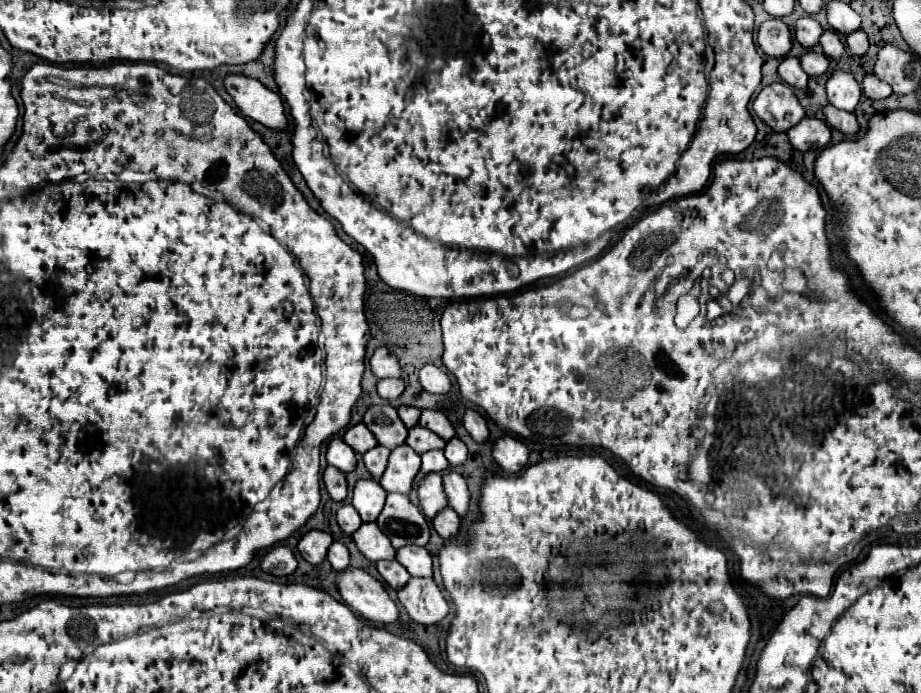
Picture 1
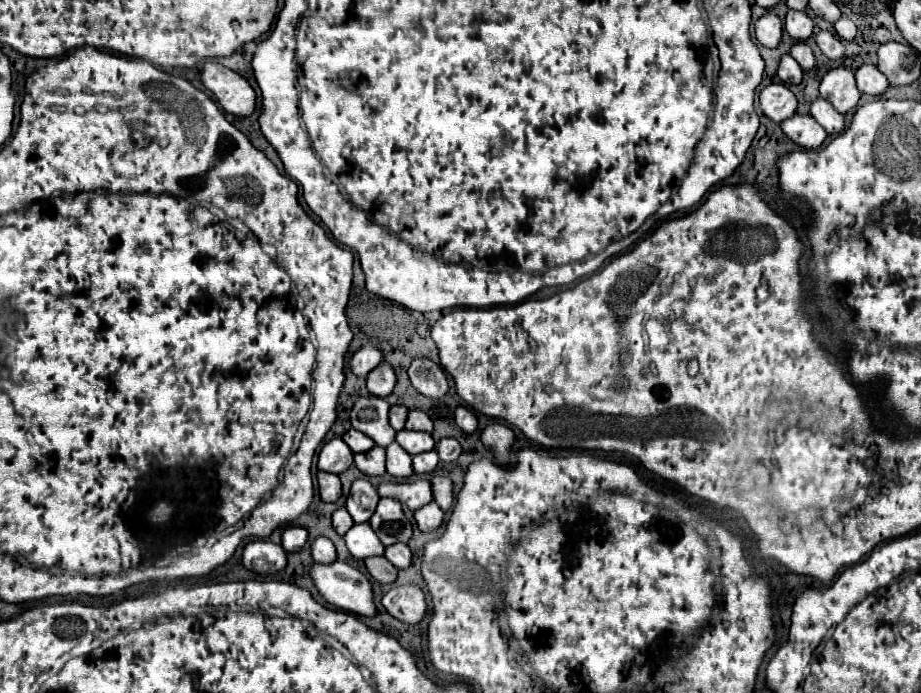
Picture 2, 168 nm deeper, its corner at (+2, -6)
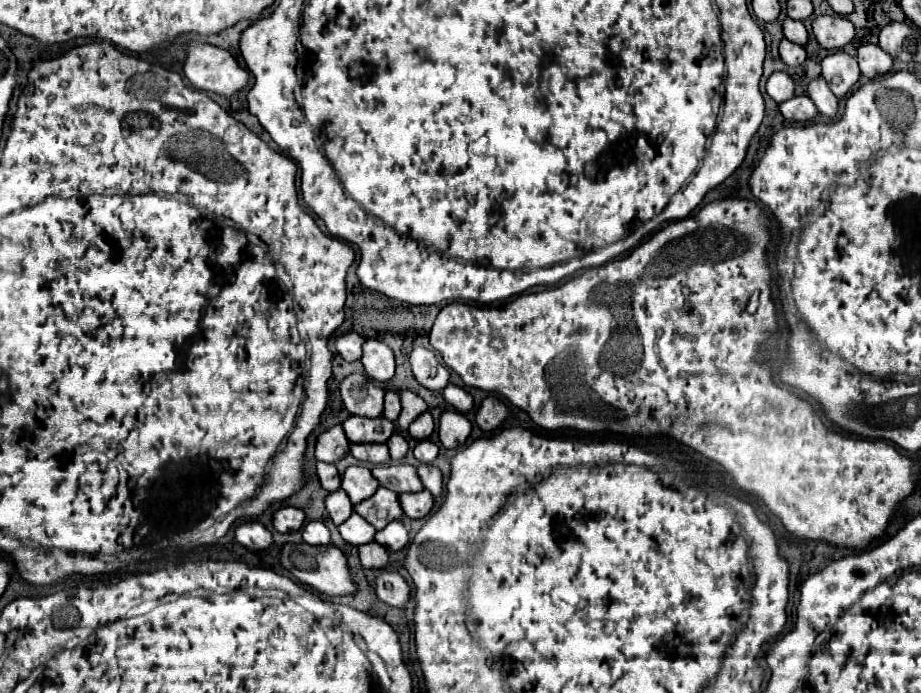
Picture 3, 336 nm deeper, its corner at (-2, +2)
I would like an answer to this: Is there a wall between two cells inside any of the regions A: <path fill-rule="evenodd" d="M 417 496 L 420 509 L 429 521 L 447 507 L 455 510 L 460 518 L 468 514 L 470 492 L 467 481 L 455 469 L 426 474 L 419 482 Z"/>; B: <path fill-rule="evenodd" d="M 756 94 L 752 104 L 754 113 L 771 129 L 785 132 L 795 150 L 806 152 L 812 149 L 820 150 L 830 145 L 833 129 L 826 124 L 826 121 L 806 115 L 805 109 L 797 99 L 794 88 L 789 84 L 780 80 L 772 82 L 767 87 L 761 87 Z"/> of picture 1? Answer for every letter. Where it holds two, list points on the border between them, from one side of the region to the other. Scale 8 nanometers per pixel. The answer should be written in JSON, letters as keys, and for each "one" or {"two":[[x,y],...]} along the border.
{"A":{"two":[[442,473],[442,490],[448,506]]},"B":{"two":[[805,114],[795,123],[785,132]]}}

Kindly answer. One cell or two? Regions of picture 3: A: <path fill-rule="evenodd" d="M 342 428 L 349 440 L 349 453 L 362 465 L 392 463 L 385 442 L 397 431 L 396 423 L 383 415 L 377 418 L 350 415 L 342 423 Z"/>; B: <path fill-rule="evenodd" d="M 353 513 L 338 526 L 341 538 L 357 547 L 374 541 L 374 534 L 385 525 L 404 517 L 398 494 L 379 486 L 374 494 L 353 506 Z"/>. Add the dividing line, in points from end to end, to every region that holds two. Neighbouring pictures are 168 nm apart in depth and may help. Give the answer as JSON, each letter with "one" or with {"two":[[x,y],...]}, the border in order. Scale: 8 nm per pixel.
{"A":{"two":[[349,443],[367,442],[384,443]]},"B":{"two":[[354,512],[358,513],[376,530]]}}

